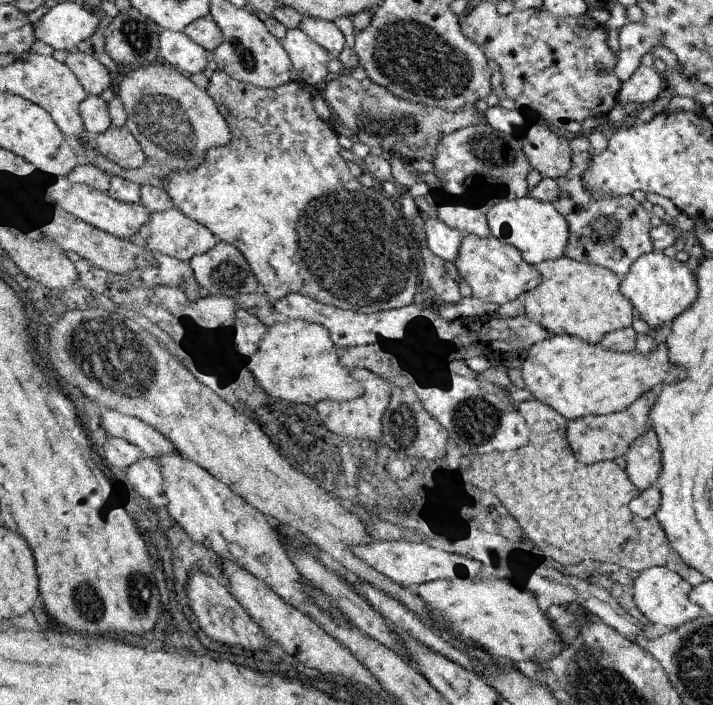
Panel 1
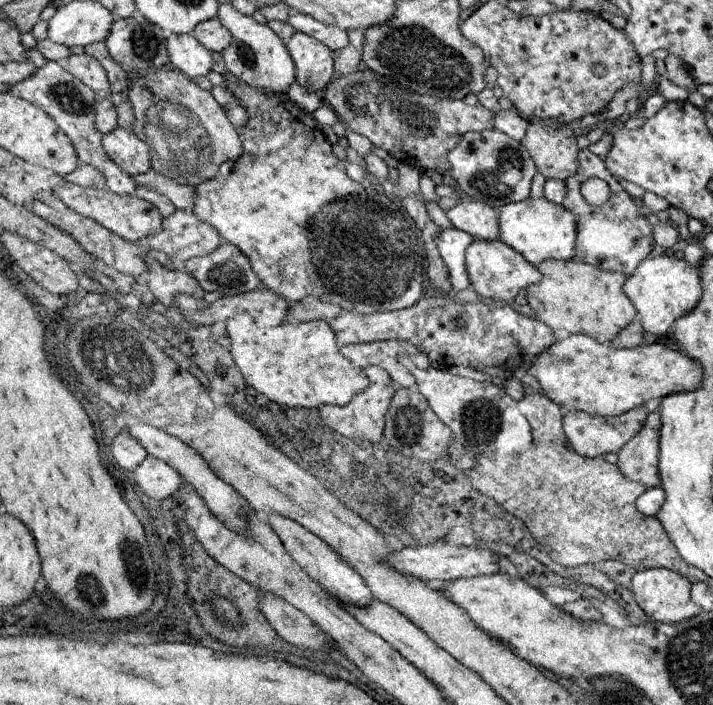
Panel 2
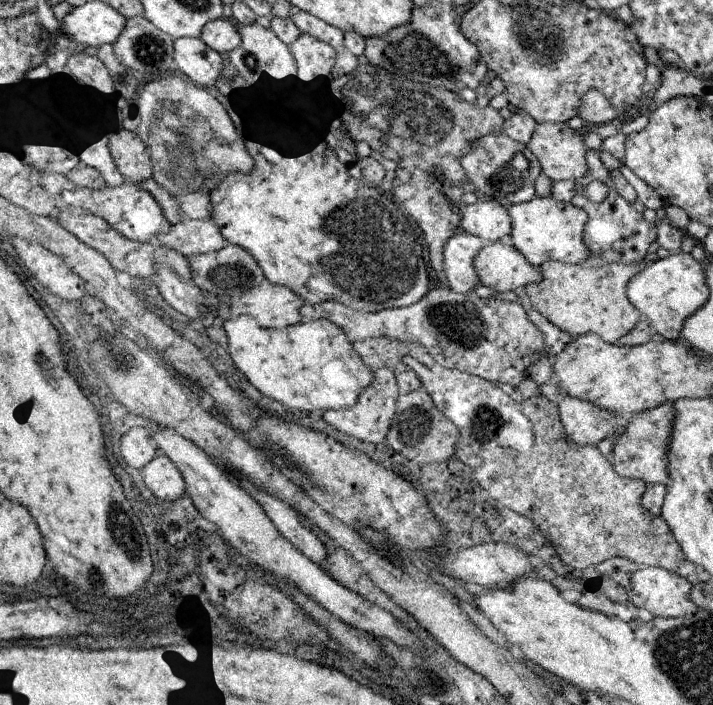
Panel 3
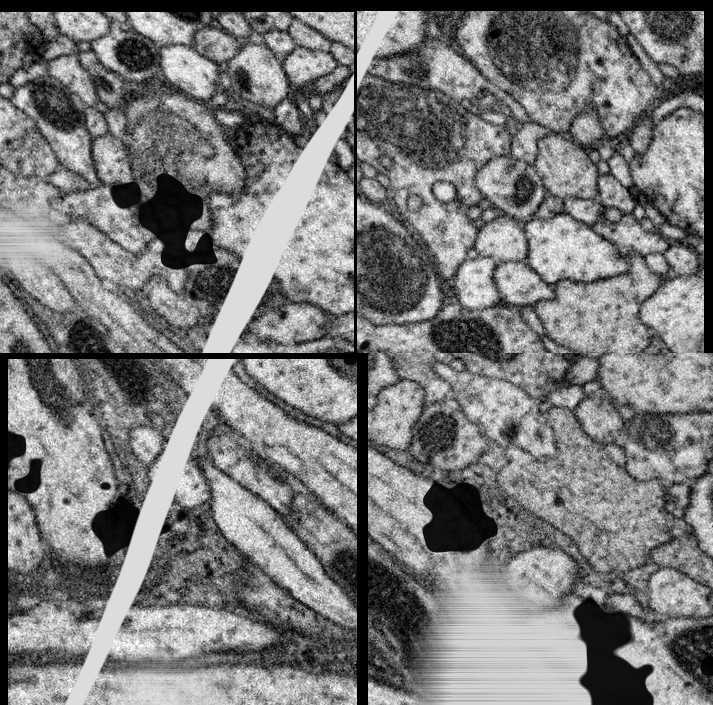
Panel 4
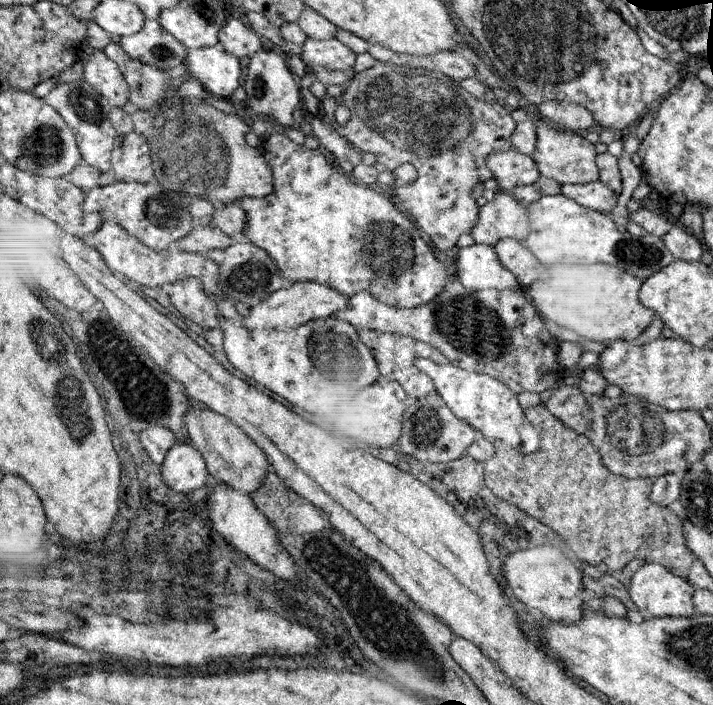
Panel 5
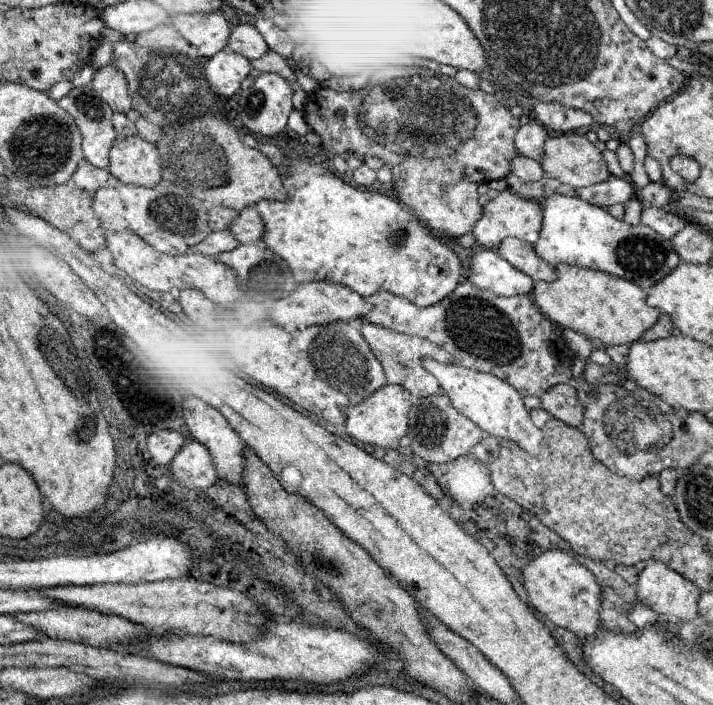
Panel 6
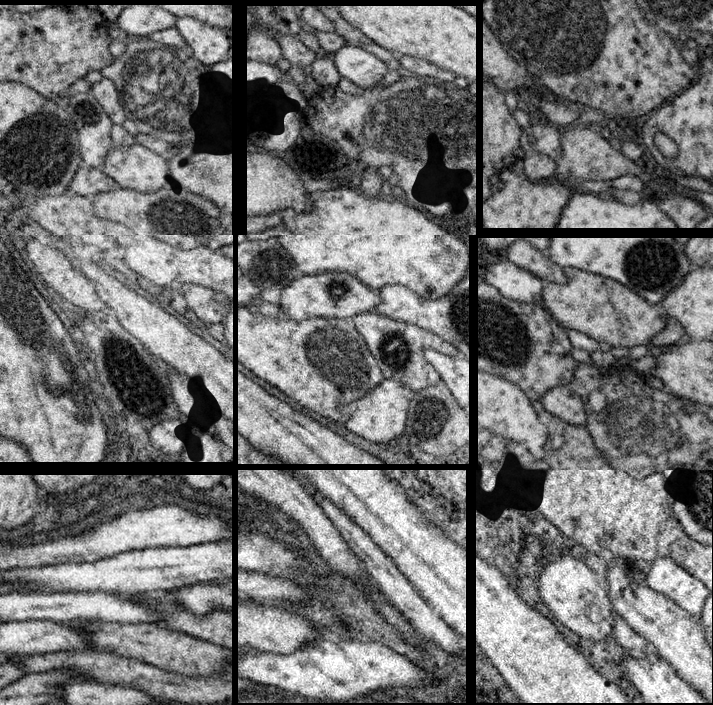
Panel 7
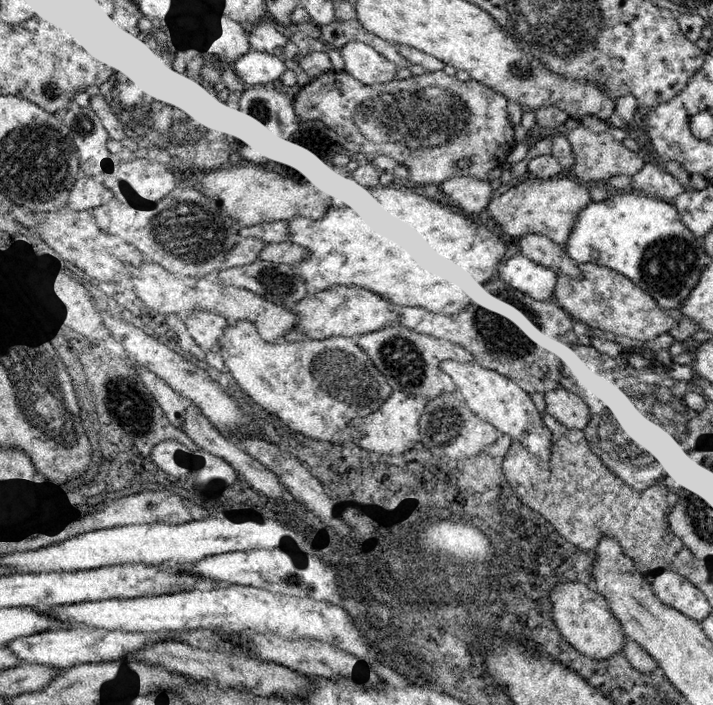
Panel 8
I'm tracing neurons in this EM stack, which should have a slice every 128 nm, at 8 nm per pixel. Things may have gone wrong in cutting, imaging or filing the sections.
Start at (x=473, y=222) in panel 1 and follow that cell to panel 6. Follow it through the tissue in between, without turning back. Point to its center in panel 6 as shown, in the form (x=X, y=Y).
(x=508, y=215)

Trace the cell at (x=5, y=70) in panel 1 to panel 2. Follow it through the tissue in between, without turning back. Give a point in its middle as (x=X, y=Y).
(x=68, y=100)

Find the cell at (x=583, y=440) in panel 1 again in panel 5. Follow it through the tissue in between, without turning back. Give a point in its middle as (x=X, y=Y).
(x=569, y=405)

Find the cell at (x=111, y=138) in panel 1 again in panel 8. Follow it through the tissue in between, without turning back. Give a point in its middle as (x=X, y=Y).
(x=139, y=181)

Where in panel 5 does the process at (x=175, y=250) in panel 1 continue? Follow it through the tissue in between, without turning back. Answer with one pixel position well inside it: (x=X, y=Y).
(x=203, y=240)

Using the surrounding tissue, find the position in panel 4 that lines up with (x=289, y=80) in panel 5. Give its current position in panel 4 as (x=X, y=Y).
(x=279, y=89)

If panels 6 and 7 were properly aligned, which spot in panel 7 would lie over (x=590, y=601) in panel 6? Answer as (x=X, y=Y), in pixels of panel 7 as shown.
(x=589, y=598)

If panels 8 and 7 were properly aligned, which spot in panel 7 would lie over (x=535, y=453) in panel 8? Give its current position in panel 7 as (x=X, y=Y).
(x=540, y=451)

